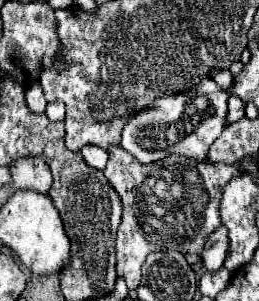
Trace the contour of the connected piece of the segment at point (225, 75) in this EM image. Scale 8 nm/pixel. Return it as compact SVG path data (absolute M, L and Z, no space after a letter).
M223 71L223 73L213 73L213 77L211 77L213 81L217 81L217 85L221 87L221 89L225 89L225 91L229 91L231 87L233 87L233 83L235 83L235 77L229 73L229 71Z

